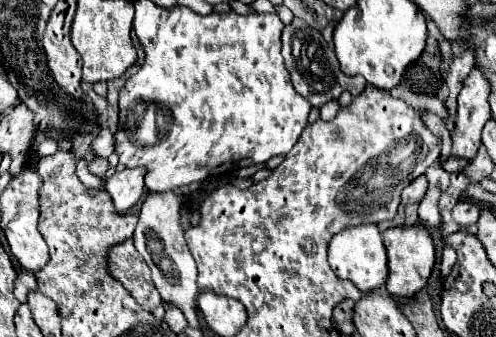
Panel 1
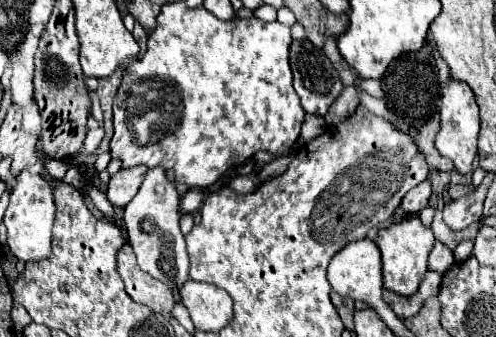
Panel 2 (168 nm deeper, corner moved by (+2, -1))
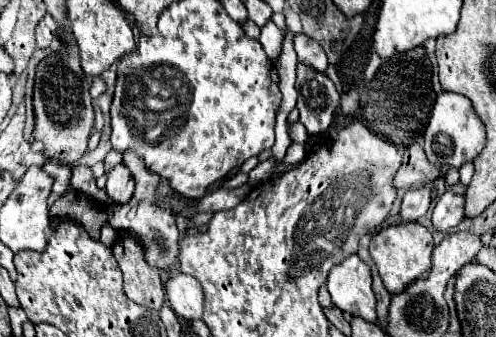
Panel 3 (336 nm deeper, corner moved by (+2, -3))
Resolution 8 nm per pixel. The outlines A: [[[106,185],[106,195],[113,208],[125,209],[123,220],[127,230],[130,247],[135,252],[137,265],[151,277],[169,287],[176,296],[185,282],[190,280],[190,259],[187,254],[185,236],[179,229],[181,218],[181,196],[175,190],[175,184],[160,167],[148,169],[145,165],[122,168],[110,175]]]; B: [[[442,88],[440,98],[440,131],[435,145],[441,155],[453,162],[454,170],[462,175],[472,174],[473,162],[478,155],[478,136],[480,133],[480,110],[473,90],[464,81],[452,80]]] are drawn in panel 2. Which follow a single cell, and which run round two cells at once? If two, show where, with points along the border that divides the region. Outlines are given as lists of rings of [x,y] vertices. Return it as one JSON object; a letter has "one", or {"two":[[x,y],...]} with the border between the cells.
{"A":{"two":[[148,169],[137,191],[124,207]]},"B":"one"}

